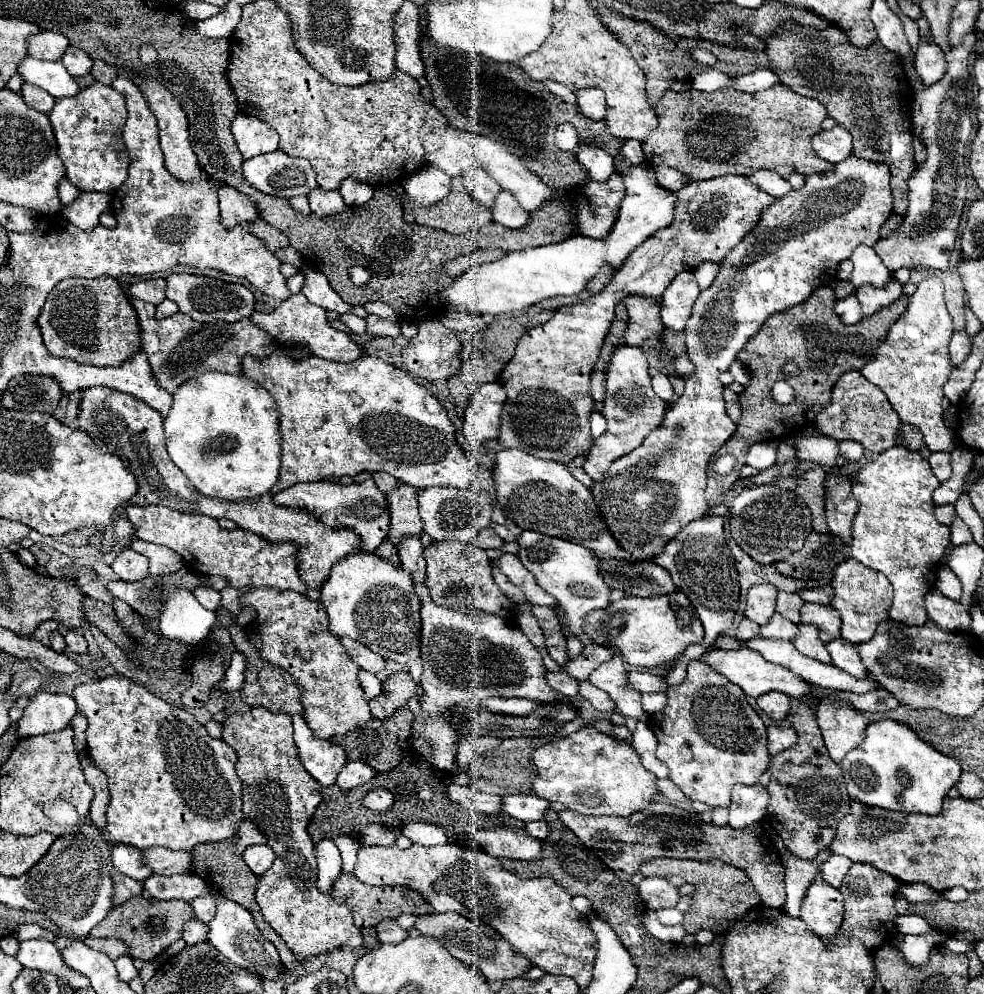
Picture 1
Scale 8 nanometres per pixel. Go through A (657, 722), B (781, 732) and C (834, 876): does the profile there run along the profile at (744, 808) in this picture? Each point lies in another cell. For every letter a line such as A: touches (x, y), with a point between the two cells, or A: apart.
A: touches (739, 784)
B: apart
C: apart

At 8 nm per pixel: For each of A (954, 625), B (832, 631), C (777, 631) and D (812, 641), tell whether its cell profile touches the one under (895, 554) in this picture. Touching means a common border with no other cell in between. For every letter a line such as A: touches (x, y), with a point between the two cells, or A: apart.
A: touches (924, 603)
B: apart
C: apart
D: apart

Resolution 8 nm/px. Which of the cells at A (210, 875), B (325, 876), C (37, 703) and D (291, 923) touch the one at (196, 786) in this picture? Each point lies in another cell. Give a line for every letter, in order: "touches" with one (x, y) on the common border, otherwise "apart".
A: touches (218, 841)
B: apart
C: touches (75, 704)
D: touches (236, 773)

